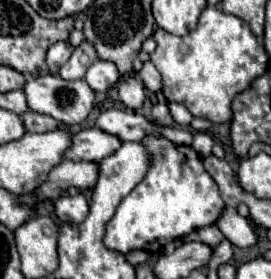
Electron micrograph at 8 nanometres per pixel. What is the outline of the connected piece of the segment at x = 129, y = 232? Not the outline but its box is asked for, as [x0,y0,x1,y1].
[105,136,225,254]

